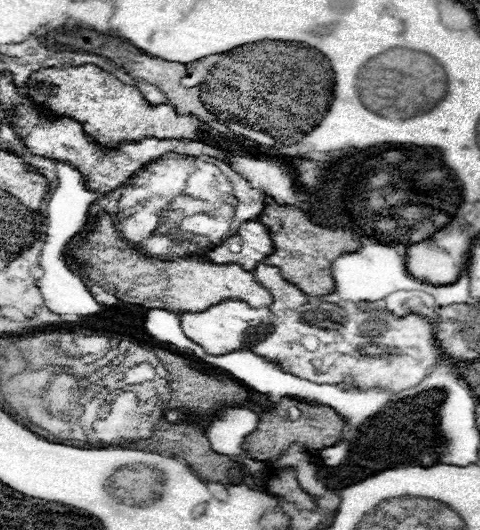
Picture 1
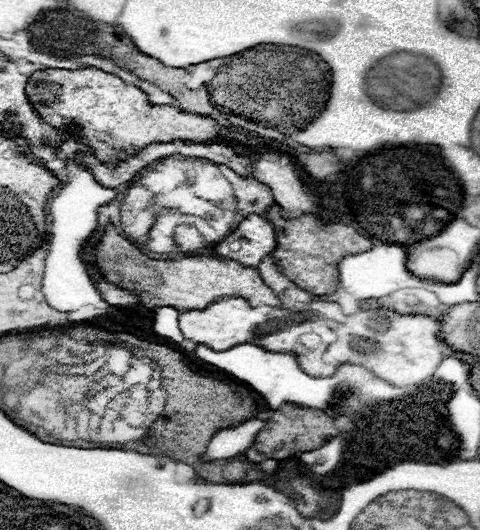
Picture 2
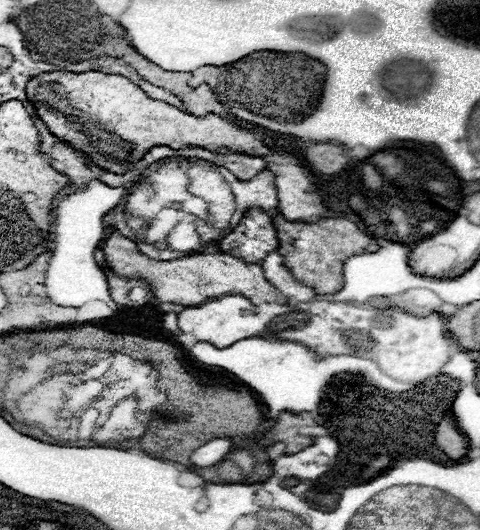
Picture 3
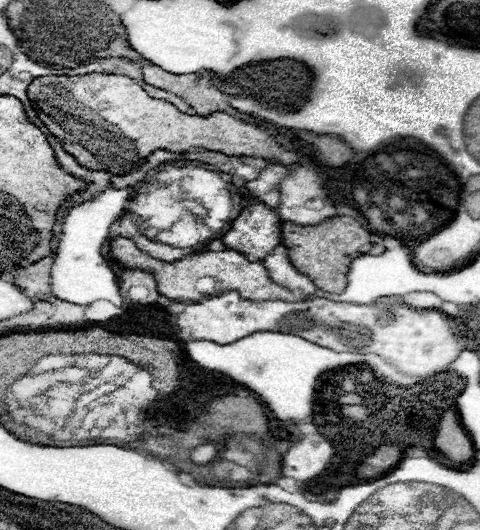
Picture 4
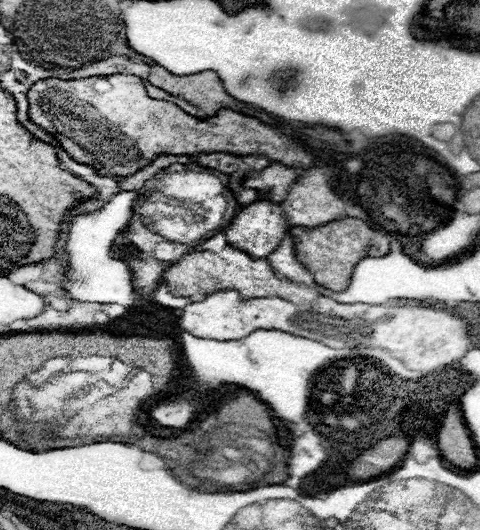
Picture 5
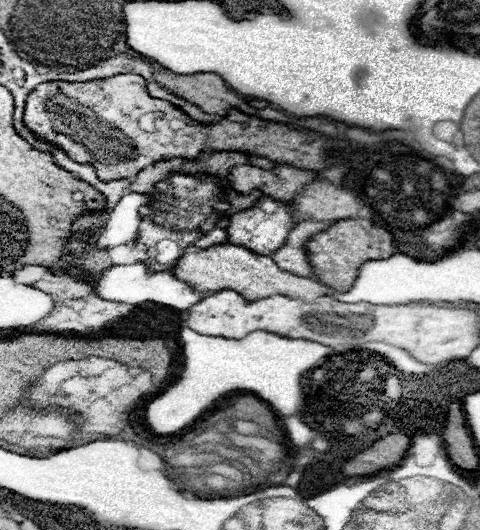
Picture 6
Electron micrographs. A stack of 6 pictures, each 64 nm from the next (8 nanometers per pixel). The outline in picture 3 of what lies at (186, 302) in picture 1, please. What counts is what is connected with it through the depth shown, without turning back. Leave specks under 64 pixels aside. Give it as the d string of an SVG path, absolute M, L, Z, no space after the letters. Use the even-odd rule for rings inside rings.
M116 230L102 244L106 256L106 268L120 278L142 278L152 288L154 298L150 304L180 304L180 306L202 306L218 294L242 294L250 302L286 302L286 298L264 278L264 272L258 264L246 264L240 258L216 252L216 254L194 254L176 260L152 260L146 254L140 254L136 242L124 238Z

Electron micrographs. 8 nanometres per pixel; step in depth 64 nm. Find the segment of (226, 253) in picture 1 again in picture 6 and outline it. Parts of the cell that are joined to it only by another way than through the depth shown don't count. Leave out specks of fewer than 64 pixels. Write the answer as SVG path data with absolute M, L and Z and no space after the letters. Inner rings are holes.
M262 198L252 208L246 208L242 212L236 212L228 220L226 234L228 234L228 242L232 242L236 246L244 246L244 248L252 250L254 254L270 256L278 248L284 246L286 236L288 236L288 230L292 230L292 228L294 228L294 222L292 222L292 216L288 212L288 206L284 202L276 202L272 198Z

